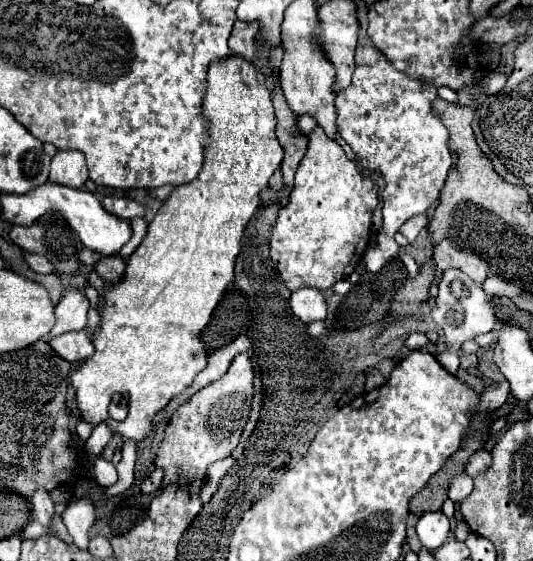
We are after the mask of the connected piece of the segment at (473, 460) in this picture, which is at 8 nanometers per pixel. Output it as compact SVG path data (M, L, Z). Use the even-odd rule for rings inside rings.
M479 450L479 452L471 454L465 470L469 476L475 476L479 472L485 472L489 466L491 466L491 454L487 450Z

